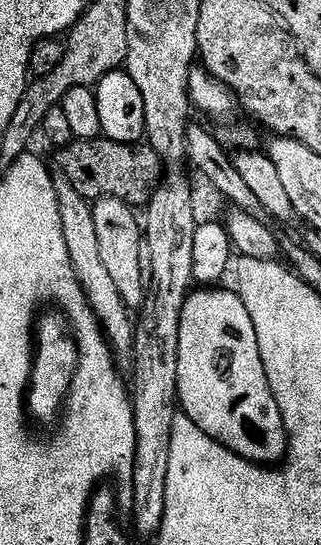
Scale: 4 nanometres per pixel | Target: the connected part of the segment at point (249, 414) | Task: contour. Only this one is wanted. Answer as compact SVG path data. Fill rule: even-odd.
M221 288L196 289L188 294L185 300L185 308L181 308L181 336L179 337L179 347L177 348L177 392L179 393L177 406L182 413L189 416L189 420L193 420L193 424L197 424L197 428L201 428L201 432L205 432L205 436L217 440L217 444L229 448L234 454L241 456L245 460L257 462L260 466L271 468L276 464L282 463L287 456L287 429L283 423L281 408L273 396L273 388L269 384L269 376L265 372L265 364L261 360L261 348L257 348L257 328L253 328L253 316L249 316L245 304L234 289L219 289Z

